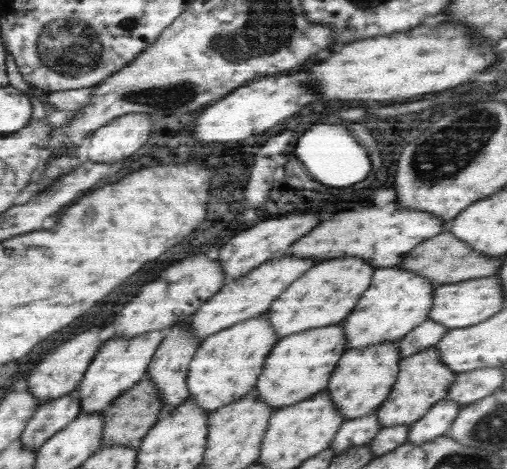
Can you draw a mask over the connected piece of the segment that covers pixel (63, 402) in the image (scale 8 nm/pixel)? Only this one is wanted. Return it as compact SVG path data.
M75 391L39 404L18 437L19 443L35 452L48 437L73 421L80 410Z

